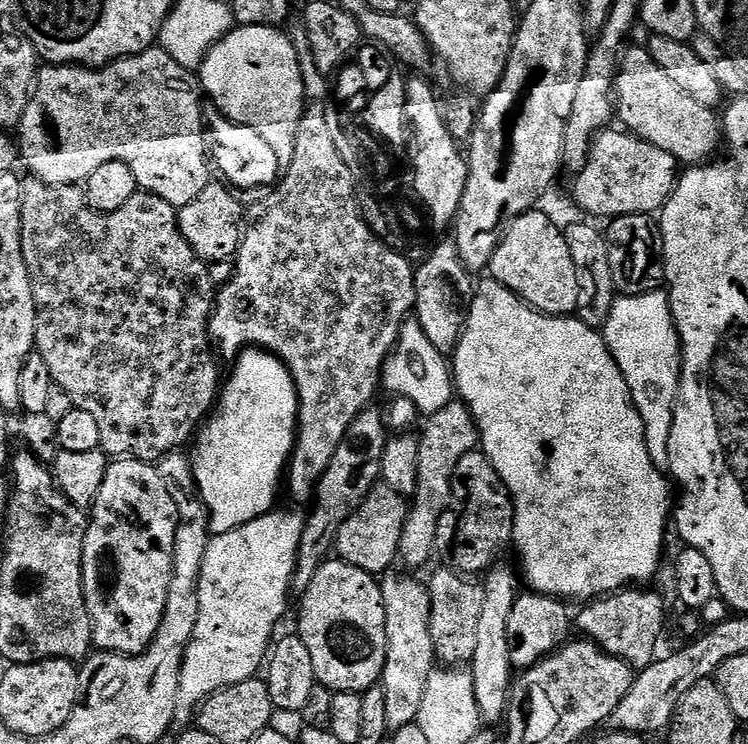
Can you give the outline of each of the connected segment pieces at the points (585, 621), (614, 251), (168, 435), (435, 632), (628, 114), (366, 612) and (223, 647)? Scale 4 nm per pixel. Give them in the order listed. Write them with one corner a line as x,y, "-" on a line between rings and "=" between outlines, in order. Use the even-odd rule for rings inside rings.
629,586
619,592
587,601
581,607
584,609
574,616
574,628
577,633
580,631
584,635
581,637
596,644
606,654
626,662
633,670
649,668
658,659
656,647
659,646
660,635
664,632
664,600
656,592
644,591
648,590
640,586
=
618,216
606,228
610,274
614,274
614,286
620,296
644,296
648,292
658,292
665,287
664,243
659,223
652,216
=
28,178
20,186
20,241
22,258
26,262
26,270
32,283
30,300
36,306
35,351
45,359
53,385
70,394
72,407
86,410
86,414
91,414
97,420
100,448
112,458
131,458
145,462
159,462
165,456
183,449
180,447
197,435
206,417
213,411
222,388
222,376
220,380
220,368
216,365
218,356
208,330
218,288
209,265
197,256
190,242
186,242
180,232
178,209
170,206
170,202
140,190
134,198
130,198
130,202
126,202
126,206
122,206
122,210
95,212
93,208
88,207
83,187
53,188
51,184
=
453,569
438,571
428,587
431,606
431,638
435,644
437,661
446,666
471,663
478,643
479,615
482,614
485,592
483,585
468,582
-
464,663
464,664
462,664
=
629,47
623,53
616,74
614,112
623,127
633,136
674,154
684,166
707,164
722,148
722,120
713,109
702,106
666,75
666,70
654,62
647,47
=
329,558
325,560
324,565
314,574
310,586
302,593
300,599
300,628
298,634
302,642
306,642
306,650
310,650
310,662
314,662
314,674
317,681
323,687
331,688
333,693
353,692
363,694
370,688
375,688
381,683
388,657
388,643
386,642
386,606
383,605
382,590
380,589
381,581
375,575
368,573
366,570
358,569
357,566
348,565
344,560
339,558
=
273,510
267,516
258,518
254,522
246,522
246,526
238,526
238,530
230,530
221,536
213,536
210,546
206,550
206,559
202,562
202,574
200,575
200,590
198,592
198,626
194,626
194,638
190,638
190,646
184,655
184,665
180,675
180,702
176,706
176,724
187,725
193,719
194,710
199,709
200,705
213,696
215,692
221,692
223,688
234,686
243,680
253,679
256,672
261,671
266,657
270,652
270,645
273,643
274,635
272,631
276,628
276,623
284,616
284,611
288,608
288,591
291,593
294,588
294,577
296,574
296,559
298,558
300,543
304,534
305,517
299,516
296,512
280,512

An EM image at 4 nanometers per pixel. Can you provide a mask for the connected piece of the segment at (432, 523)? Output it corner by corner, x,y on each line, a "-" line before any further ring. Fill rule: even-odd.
453,402
446,405
442,410
438,410
433,416
427,417
428,425
424,428
424,433
419,433
418,448
418,480
417,492
411,501
408,509
408,520
402,530
402,538
399,544
399,559
410,568
420,568
426,565
436,546
436,535
440,532
440,519
444,516
444,511
448,508
448,503
454,500
454,485
456,482
456,471
458,462
466,458
466,454
477,451
480,443
480,432
476,428
476,420
472,417
472,411
462,402

